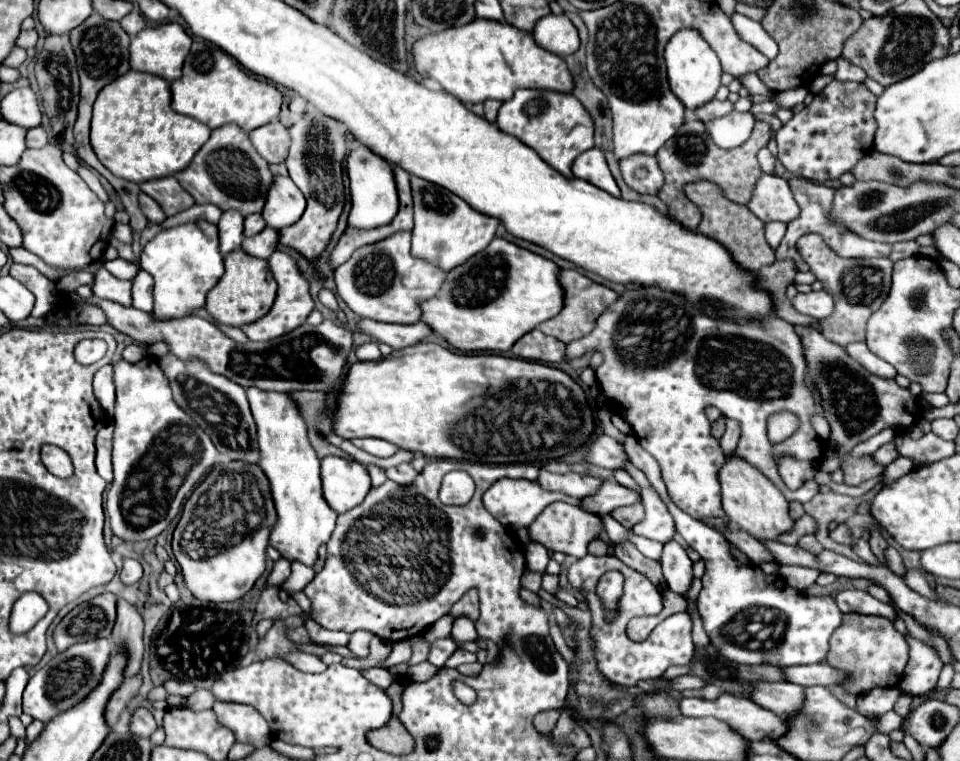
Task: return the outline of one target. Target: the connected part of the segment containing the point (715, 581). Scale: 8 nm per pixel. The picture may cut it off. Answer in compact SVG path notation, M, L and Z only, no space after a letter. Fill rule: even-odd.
M628 435L624 449L631 463L646 475L670 510L680 536L702 556L702 560L706 560L706 572L702 576L704 586L698 594L696 606L712 646L736 664L800 666L822 662L828 656L828 640L842 622L842 618L834 618L838 610L834 598L808 596L788 586L778 574L768 576L758 566L738 564L730 556L730 544L718 530L710 530L702 522L690 518L672 502L658 463L640 446L635 436Z

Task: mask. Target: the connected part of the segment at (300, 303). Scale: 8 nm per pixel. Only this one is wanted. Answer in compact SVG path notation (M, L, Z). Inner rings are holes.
M276 250L270 260L270 270L278 282L278 296L276 296L276 302L272 306L272 310L260 318L260 322L252 322L252 324L246 324L242 326L242 332L250 338L250 340L256 340L256 342L266 342L266 340L272 340L272 338L280 338L292 330L296 330L298 326L302 326L306 322L306 318L310 316L310 312L314 310L314 300L310 296L310 282L306 280L306 276L302 274L302 270L298 268L298 262L282 252L282 250Z

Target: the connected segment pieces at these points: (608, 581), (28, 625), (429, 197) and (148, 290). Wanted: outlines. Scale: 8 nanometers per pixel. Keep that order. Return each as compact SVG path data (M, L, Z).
M606 572L596 588L598 596L602 598L608 614L616 610L616 602L622 596L622 574L620 572Z
M24 592L12 606L10 614L10 630L12 634L20 636L32 630L40 618L48 612L48 602L38 592Z
M412 176L412 196L414 196L414 230L412 230L412 254L424 258L444 272L464 264L468 258L484 250L496 236L498 220L486 216L450 190Z
M140 270L138 276L134 278L134 286L132 286L132 306L134 308L152 312L152 286L154 286L152 276L148 272Z

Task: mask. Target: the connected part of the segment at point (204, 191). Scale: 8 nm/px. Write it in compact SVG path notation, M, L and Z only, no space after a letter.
M236 124L212 130L208 142L198 150L190 166L174 174L174 178L180 182L180 186L184 186L184 190L188 190L188 194L192 194L198 204L210 202L220 210L240 210L244 216L262 212L268 188L274 182L268 162L264 162L264 158L252 146L248 134Z

